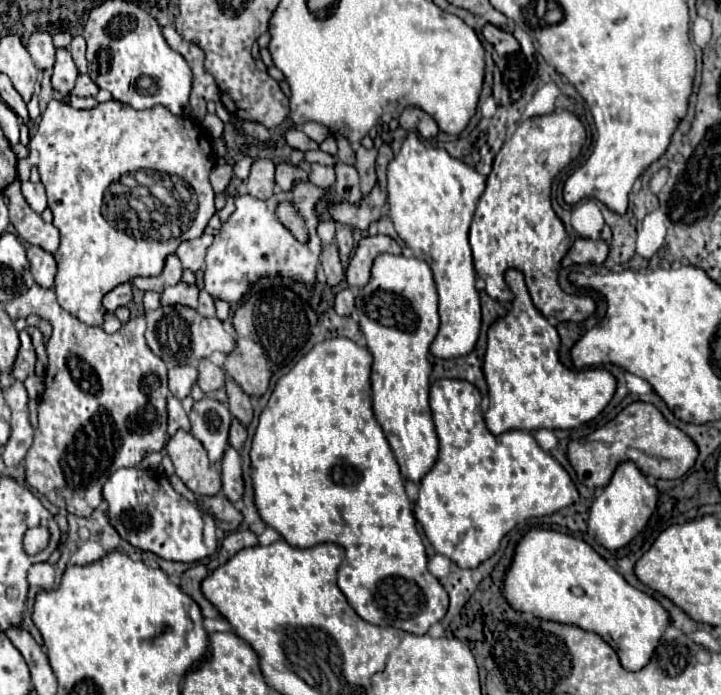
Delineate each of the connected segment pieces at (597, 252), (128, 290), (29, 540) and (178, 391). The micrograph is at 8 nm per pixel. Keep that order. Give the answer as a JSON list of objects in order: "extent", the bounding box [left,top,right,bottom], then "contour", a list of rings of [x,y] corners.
[{"extent":[563,238,609,266],"contour":[[[577,238],[563,258],[563,266],[573,264],[603,264],[609,254],[609,244],[605,240],[589,240],[589,238]]]},{"extent":[103,282,133,312],"contour":[[[125,282],[125,284],[119,284],[117,288],[113,288],[103,298],[103,306],[113,312],[119,306],[127,306],[131,300],[133,300],[133,286],[131,286],[131,282]]]},{"extent":[23,526,49,554],"contour":[[[35,526],[27,530],[27,534],[23,536],[23,548],[27,550],[27,554],[37,554],[47,546],[47,542],[49,542],[49,530],[43,526]]]},{"extent":[169,366,197,400],"contour":[[[173,366],[169,370],[169,390],[179,400],[189,396],[195,380],[197,380],[197,368],[193,366]]]}]

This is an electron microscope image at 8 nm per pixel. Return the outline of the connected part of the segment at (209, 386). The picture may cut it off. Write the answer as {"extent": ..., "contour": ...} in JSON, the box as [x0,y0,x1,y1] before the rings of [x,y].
{"extent":[197,358,225,394],"contour":[[[203,358],[199,362],[199,380],[197,380],[197,384],[199,384],[199,388],[205,394],[223,388],[223,384],[225,384],[225,372],[223,372],[223,368],[219,368],[211,360]]]}

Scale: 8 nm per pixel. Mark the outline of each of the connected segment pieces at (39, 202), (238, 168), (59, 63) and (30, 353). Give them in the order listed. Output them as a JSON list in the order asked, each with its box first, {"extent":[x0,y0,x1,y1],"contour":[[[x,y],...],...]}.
[{"extent":[21,182,47,214],"contour":[[[23,182],[21,184],[21,192],[25,196],[25,200],[29,202],[29,206],[41,214],[45,208],[47,208],[47,196],[45,196],[45,188],[41,182],[33,184],[33,182]]]},{"extent":[235,156,253,180],"contour":[[[243,156],[243,158],[235,164],[235,176],[241,178],[241,180],[245,180],[247,174],[249,174],[251,164],[253,164],[253,158],[251,158],[251,156]]]},{"extent":[53,48,77,98],"contour":[[[59,48],[57,50],[57,60],[55,60],[55,68],[53,68],[53,88],[57,92],[57,98],[67,98],[73,90],[77,78],[77,66],[71,58],[71,52],[67,48]]]},{"extent":[11,332,35,380],"contour":[[[19,332],[19,338],[21,338],[21,346],[19,346],[19,354],[15,358],[15,366],[11,368],[11,376],[15,380],[25,380],[29,376],[29,372],[33,370],[35,350],[31,346],[31,338],[27,332]]]}]

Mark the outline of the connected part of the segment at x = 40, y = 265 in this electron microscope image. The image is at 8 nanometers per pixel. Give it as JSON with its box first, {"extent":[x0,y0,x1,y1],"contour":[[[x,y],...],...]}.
{"extent":[27,246,57,288],"contour":[[[29,246],[27,260],[31,264],[31,274],[33,274],[35,282],[43,288],[51,288],[55,272],[57,272],[55,258],[49,252],[45,252],[41,246]]]}

